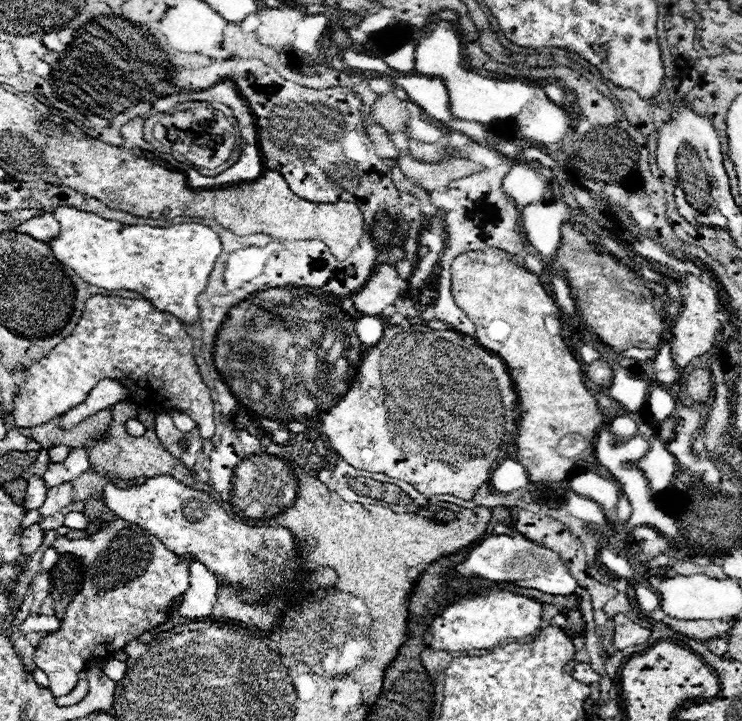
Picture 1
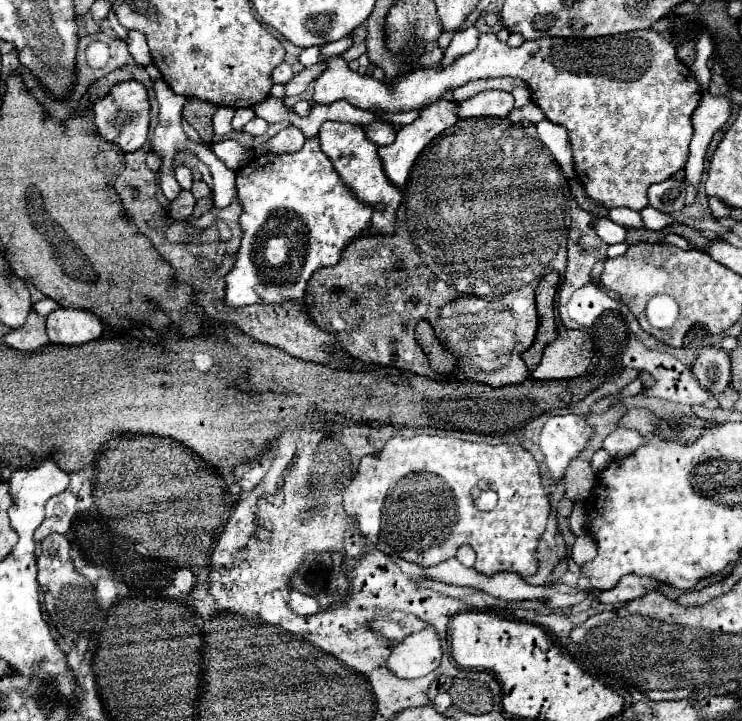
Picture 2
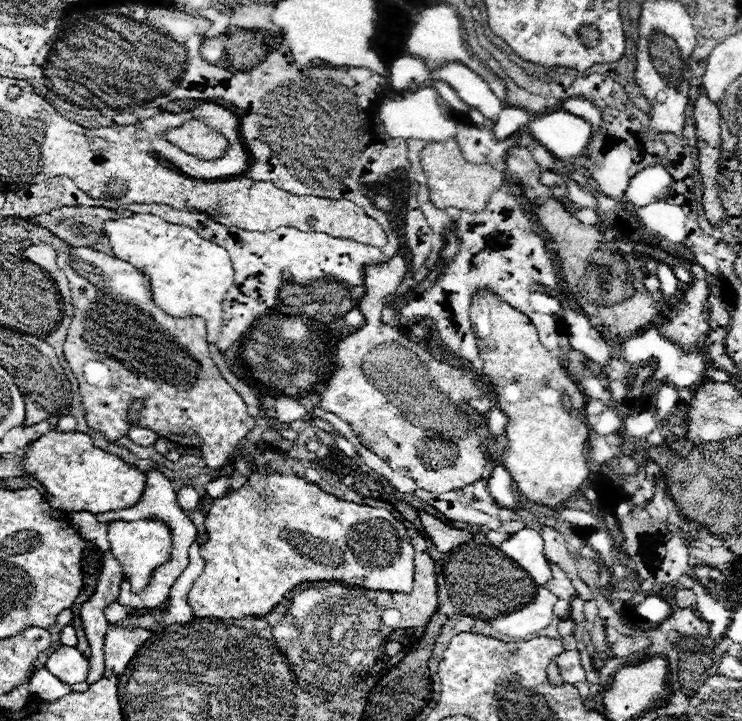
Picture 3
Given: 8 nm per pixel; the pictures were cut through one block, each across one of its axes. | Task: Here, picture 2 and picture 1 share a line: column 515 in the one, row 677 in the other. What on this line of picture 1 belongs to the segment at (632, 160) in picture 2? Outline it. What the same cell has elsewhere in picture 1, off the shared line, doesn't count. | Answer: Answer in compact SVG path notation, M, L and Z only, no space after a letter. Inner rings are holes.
M114 520L110 530L98 530L82 540L60 538L54 546L60 554L76 554L84 574L82 590L68 606L60 632L44 636L34 652L34 662L46 672L52 692L64 696L76 686L78 672L94 658L92 652L108 658L110 652L162 624L172 600L186 592L190 582L186 562L178 564L176 554L166 550L156 536L126 520Z

